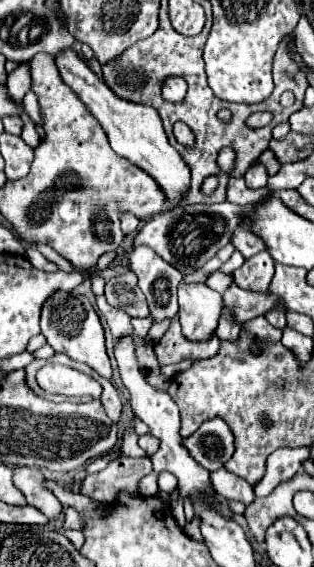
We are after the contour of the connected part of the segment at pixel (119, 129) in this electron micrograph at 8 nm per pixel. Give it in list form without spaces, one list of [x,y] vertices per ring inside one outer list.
[[[67,47],[67,49],[59,51],[59,55],[55,55],[55,65],[57,65],[59,75],[65,81],[65,85],[71,87],[71,91],[85,103],[89,113],[99,121],[99,125],[103,127],[103,131],[109,137],[111,149],[117,155],[129,159],[133,165],[141,167],[145,173],[149,173],[159,183],[159,187],[167,195],[165,211],[171,207],[177,207],[181,203],[181,195],[189,187],[189,167],[183,163],[177,149],[173,149],[169,145],[159,113],[151,105],[141,105],[141,103],[133,103],[133,101],[117,97],[111,91],[111,87],[101,77],[97,77],[89,69],[85,59],[71,47]]]

